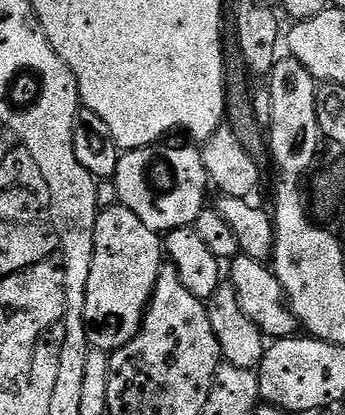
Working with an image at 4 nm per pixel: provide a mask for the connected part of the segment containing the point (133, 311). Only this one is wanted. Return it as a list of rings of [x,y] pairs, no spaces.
[[[117,205],[97,214],[84,306],[84,328],[89,344],[95,350],[117,351],[140,332],[144,310],[152,300],[165,262],[166,252],[161,236],[146,229],[130,208]]]

